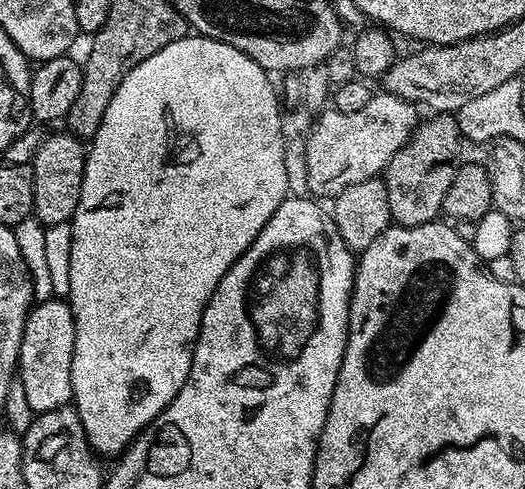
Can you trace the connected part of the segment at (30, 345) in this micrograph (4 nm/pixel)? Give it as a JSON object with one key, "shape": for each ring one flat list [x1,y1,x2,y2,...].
{"shape":[[41,300,33,304,28,311,28,318,22,331,18,379,22,383,22,391,26,391,29,407,36,415,61,409,63,405,73,400,72,360,76,324,72,307,67,300,56,300]]}

